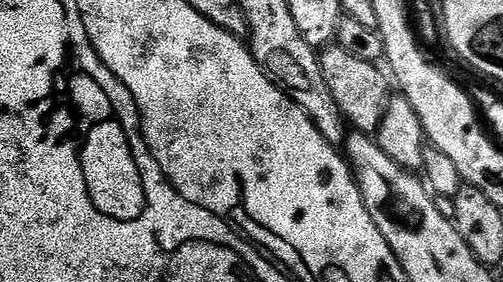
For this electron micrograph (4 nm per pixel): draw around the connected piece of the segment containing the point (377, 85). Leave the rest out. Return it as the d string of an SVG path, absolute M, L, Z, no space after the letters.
M337 44L326 47L319 54L319 63L321 76L325 76L325 84L329 84L329 92L333 92L333 100L337 100L337 108L341 108L350 129L361 134L374 135L378 131L389 101L388 75L383 75L376 63L357 60Z

